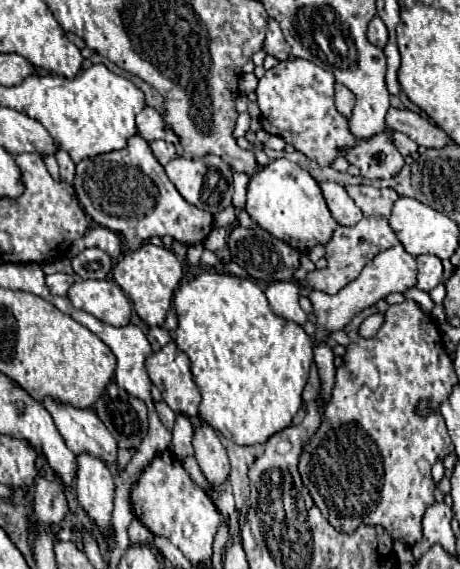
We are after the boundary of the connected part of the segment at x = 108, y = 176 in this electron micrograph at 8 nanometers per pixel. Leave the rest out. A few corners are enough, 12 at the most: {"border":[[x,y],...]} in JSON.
{"border":[[139,134],[81,160],[73,188],[127,250],[197,246],[209,212],[185,202]]}

